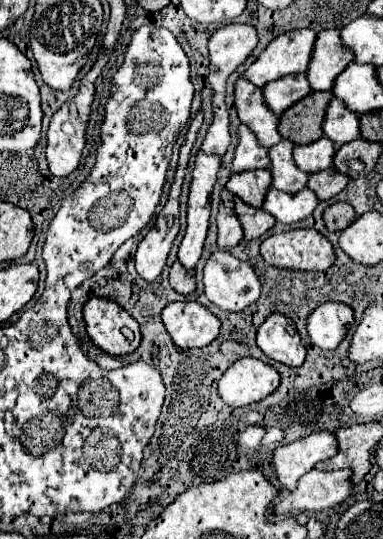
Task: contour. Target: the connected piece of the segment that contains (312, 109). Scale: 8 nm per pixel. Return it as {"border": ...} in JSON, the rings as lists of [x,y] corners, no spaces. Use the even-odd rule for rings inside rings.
{"border":[[[313,91],[293,107],[289,107],[279,121],[279,133],[297,145],[307,145],[323,137],[323,119],[333,99],[331,91]]]}

